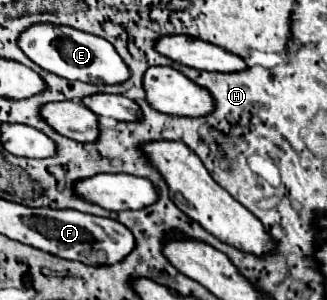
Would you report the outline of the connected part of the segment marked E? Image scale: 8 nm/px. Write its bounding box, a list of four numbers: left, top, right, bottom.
[16,23,130,83]

